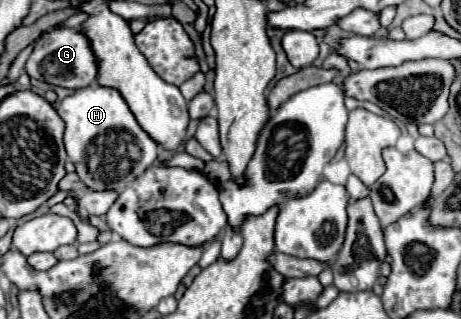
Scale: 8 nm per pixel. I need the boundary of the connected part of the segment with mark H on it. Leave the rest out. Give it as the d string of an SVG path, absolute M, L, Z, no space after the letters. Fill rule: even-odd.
M92 84L64 98L56 110L66 124L64 144L68 158L74 162L76 174L88 190L122 192L124 186L128 186L156 162L158 144L140 128L118 90ZM96 136L102 138L102 156L88 156L88 146L92 144L90 140Z

